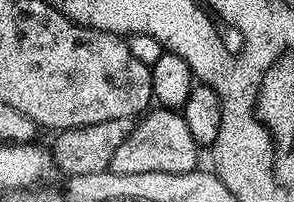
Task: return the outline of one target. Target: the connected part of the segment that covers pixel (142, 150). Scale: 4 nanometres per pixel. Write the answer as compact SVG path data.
M151 107L137 121L138 125L131 127L123 138L123 141L116 146L116 150L110 155L109 171L120 174L144 174L145 172L192 172L199 167L198 152L200 146L188 134L188 128L182 118L181 111L173 108Z

